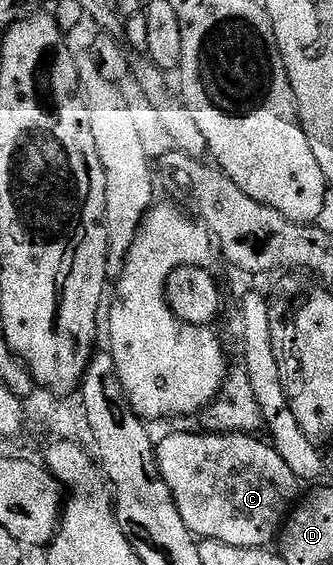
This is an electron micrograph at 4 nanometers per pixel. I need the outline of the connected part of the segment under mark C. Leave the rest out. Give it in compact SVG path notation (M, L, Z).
M194 430L173 432L156 441L157 465L163 474L163 482L167 482L175 498L175 506L179 506L179 514L194 537L218 540L227 546L240 548L264 548L272 545L272 540L274 543L278 539L282 524L298 503L303 484L293 473L291 466L287 466L287 462L279 458L272 443L264 439L256 440L257 438L256 435L242 432L206 434Z

